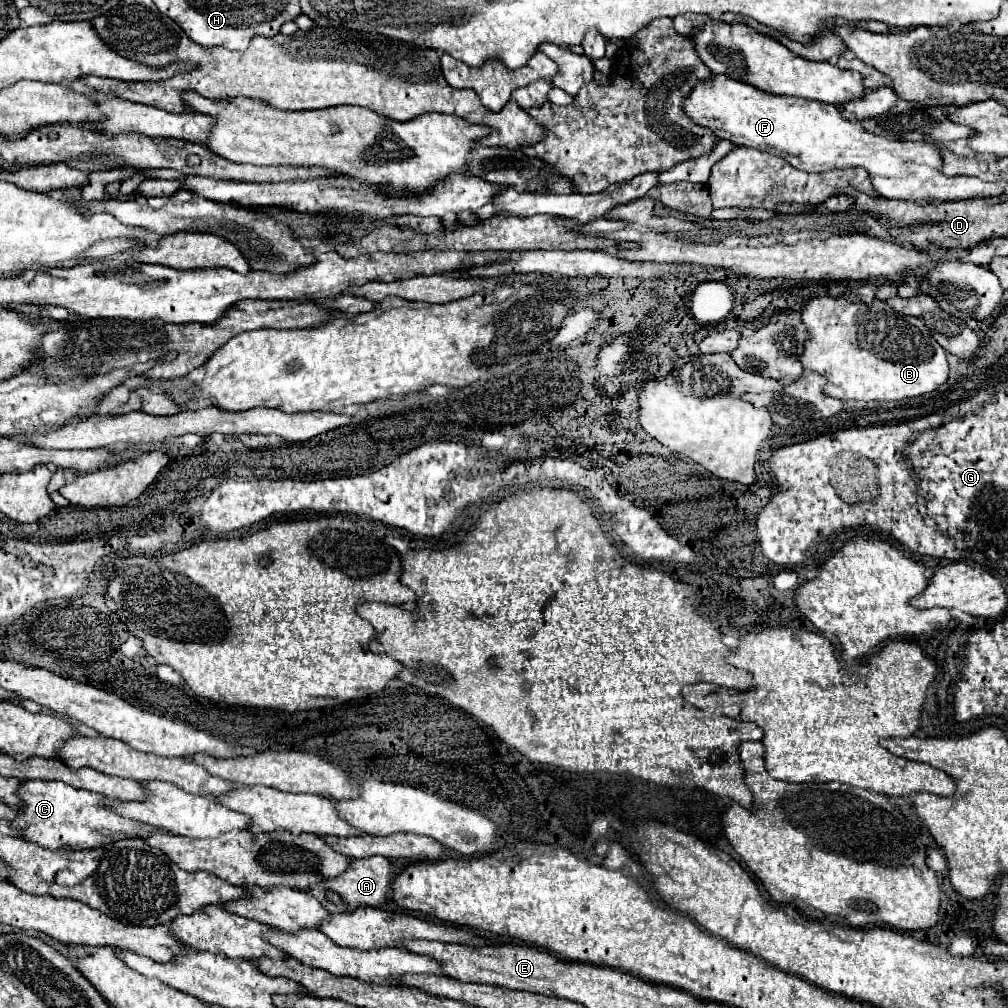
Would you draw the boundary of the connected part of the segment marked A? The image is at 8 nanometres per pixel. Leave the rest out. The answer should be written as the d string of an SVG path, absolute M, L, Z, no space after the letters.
M374 855L370 859L354 859L350 871L344 871L342 877L330 879L330 883L318 883L310 893L328 907L330 913L352 913L358 907L382 907L388 901L390 887L394 879L394 867L386 857Z

